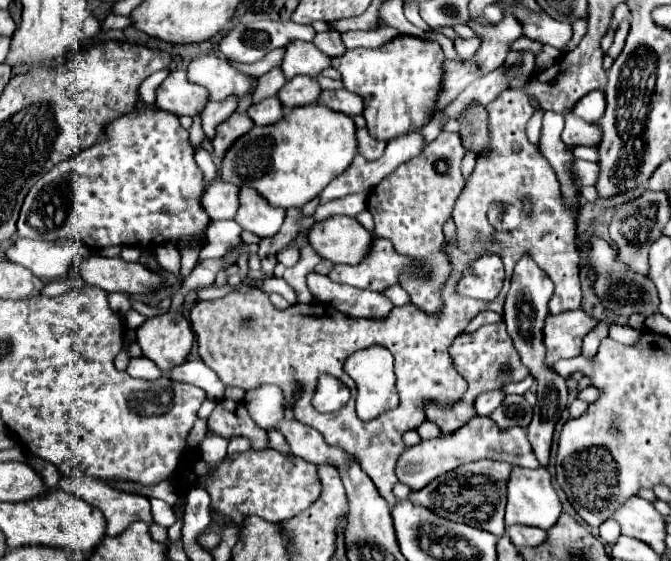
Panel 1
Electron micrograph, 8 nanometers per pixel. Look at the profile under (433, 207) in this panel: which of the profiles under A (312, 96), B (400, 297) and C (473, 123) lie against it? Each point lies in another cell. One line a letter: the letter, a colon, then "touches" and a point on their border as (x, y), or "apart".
A: apart
B: touches (406, 291)
C: touches (461, 140)

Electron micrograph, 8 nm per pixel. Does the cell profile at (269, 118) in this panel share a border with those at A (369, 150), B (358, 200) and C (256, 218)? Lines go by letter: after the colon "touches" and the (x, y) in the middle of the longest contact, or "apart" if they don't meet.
A: apart
B: apart
C: apart

